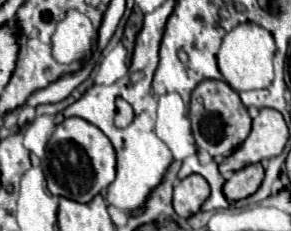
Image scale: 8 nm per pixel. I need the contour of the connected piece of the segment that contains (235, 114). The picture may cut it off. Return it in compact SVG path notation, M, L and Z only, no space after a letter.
M203 80L193 90L189 104L189 118L197 146L201 150L207 150L213 158L227 158L229 154L233 154L247 140L253 122L239 94L223 80Z

